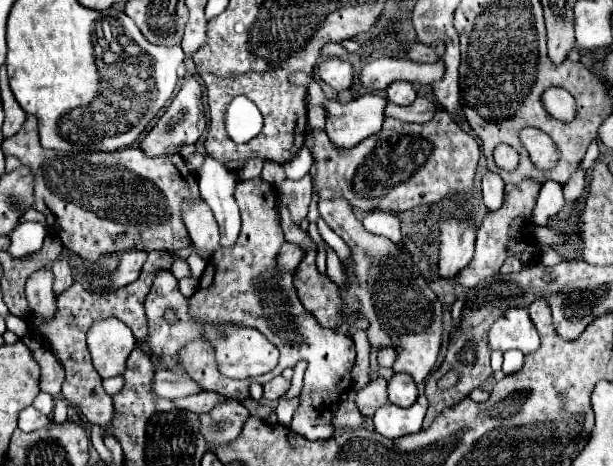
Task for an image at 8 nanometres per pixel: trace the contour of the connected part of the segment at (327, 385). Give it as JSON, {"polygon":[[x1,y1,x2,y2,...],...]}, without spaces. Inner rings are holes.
{"polygon":[[256,179,238,181,234,197,242,215,242,231,232,249,226,249,224,255,214,255,208,261,208,267,200,279,196,293,192,295,190,311,202,321,214,323,238,323,252,325,266,335,270,343,280,349,278,365,259,377,245,380,234,380,224,377,216,365,213,348,208,341,193,341,180,351,182,365,186,373,202,389,214,391,226,397,236,397,238,401,250,399,249,389,252,382,266,383,280,375,286,367,294,367,300,359,308,361,304,387,300,393,300,405,292,417,290,429,310,441,330,439,334,435,334,417,338,411,340,395,346,389,352,389,350,371,356,361,356,347,350,335,338,333,336,329,322,327,296,297,296,287,292,285,292,275,296,271,280,271,278,277,278,251,286,243,280,229,277,195,267,183,258,183]]}

